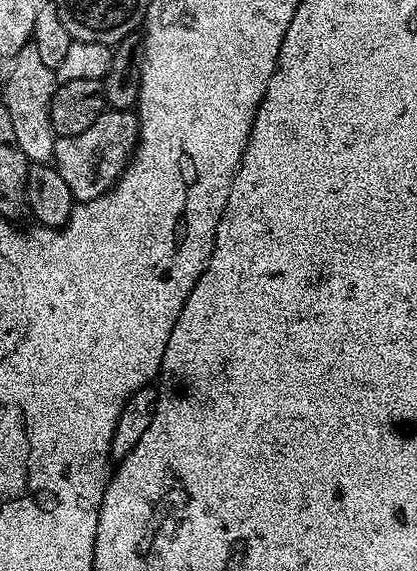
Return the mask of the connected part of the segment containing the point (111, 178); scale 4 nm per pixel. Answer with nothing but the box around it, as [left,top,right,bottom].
[53,109,138,203]

